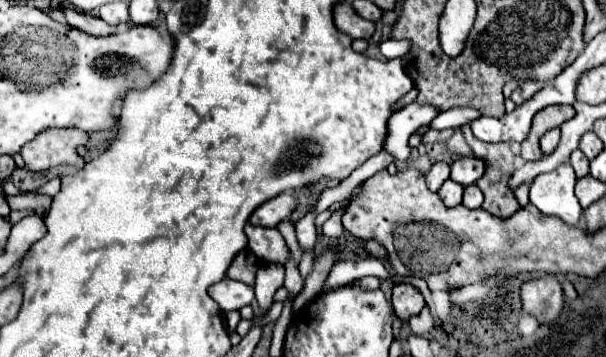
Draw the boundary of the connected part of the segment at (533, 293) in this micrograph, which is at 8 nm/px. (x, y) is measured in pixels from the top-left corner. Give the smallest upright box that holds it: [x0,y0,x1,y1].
[522,276,564,324]

